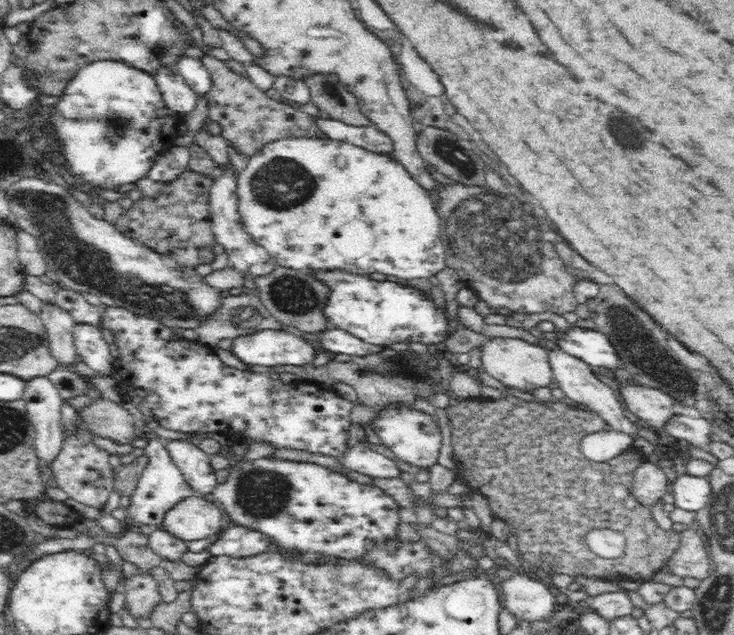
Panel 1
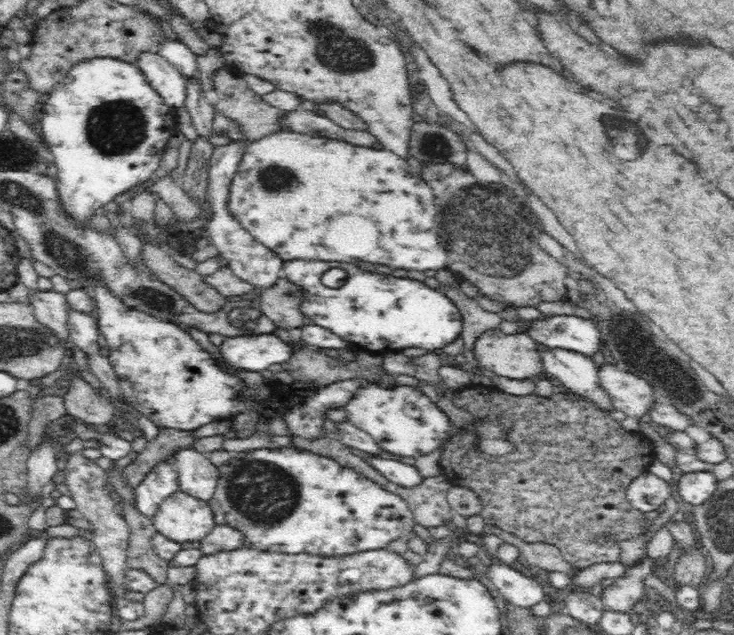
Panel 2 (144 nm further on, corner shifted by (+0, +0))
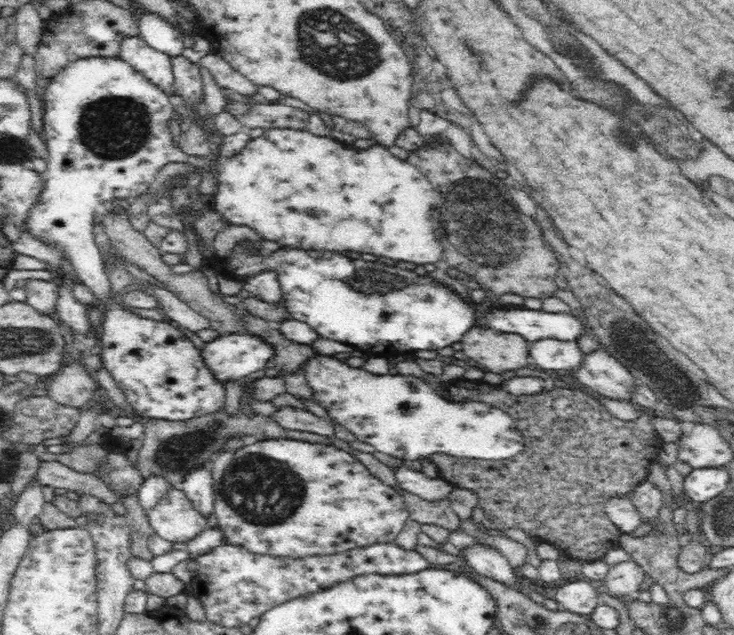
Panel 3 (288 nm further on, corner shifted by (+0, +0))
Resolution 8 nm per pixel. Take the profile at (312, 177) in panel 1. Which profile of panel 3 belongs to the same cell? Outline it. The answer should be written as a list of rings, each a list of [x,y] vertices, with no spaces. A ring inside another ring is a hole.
[[[266,130],[262,138],[248,142],[240,156],[230,160],[218,158],[218,178],[224,188],[218,188],[210,206],[220,212],[226,222],[250,226],[260,238],[288,246],[286,250],[364,252],[412,264],[434,264],[442,260],[442,246],[434,236],[434,224],[430,220],[436,188],[414,164],[392,156],[388,148],[380,144],[368,150],[356,150],[350,144],[342,146],[332,138],[314,136],[308,130]]]

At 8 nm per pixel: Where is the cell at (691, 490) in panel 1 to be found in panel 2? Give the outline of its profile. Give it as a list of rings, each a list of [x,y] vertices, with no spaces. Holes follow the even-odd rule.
[[[694,472],[694,474],[680,474],[674,482],[678,494],[684,502],[694,506],[704,506],[712,500],[714,492],[718,490],[718,480],[714,472]]]

